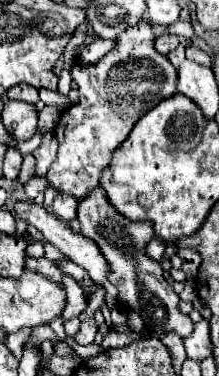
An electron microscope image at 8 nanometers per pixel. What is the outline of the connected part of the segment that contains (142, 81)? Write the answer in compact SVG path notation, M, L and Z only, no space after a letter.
M141 19L135 27L127 27L119 37L115 37L115 47L105 53L97 63L91 65L77 65L71 67L71 77L79 87L79 101L71 107L67 107L55 127L55 137L59 141L57 159L53 161L51 169L47 171L47 181L61 193L69 193L77 199L83 199L91 191L91 187L99 185L101 169L105 169L111 161L111 153L127 139L133 125L155 105L159 105L163 99L177 93L177 69L171 65L171 61L157 53L155 49L155 33L153 25L145 19Z

